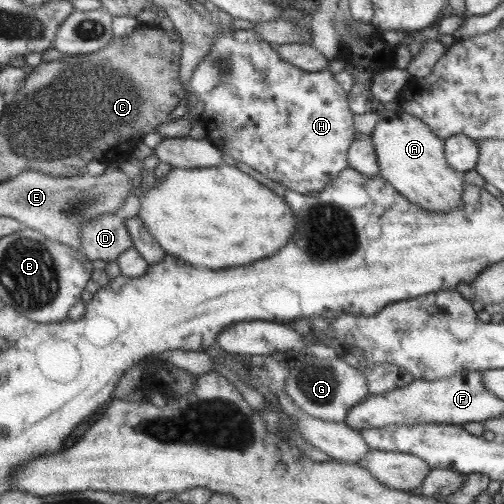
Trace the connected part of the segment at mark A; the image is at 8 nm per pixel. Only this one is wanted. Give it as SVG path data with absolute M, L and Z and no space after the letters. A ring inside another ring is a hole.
M403 110L378 111L379 121L371 134L379 162L379 174L412 204L430 212L448 212L462 204L465 182L464 173L454 170L445 157L445 139L436 136L432 129L417 116Z

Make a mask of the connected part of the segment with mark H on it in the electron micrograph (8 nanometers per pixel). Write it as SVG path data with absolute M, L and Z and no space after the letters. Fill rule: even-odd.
M235 29L232 32L227 32L227 34L222 32L214 39L208 54L203 56L200 64L196 65L189 83L197 96L196 100L202 100L204 103L204 111L199 119L207 130L207 138L210 139L210 142L215 144L224 154L228 154L228 156L231 156L236 161L249 164L250 167L261 172L266 178L283 184L287 189L304 195L321 192L332 180L337 178L339 172L342 172L349 166L347 159L348 151L350 145L354 142L354 133L357 131L354 128L355 114L350 110L348 93L340 87L336 77L328 68L318 72L306 72L282 59L275 46L266 40L262 40L259 34L256 34L253 30Z

